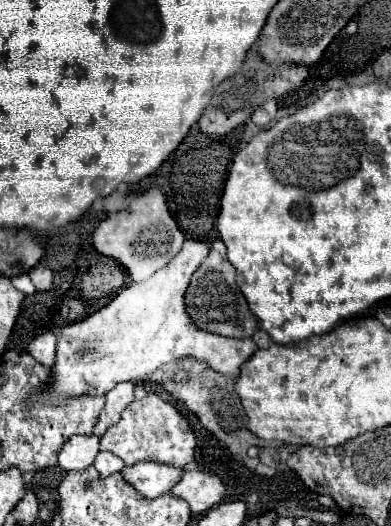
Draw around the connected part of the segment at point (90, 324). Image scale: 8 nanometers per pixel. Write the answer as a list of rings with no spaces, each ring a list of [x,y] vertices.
[[[185,241],[181,253],[167,267],[157,271],[151,279],[147,279],[143,283],[127,285],[109,305],[101,307],[93,315],[89,315],[73,325],[63,327],[59,331],[57,359],[53,365],[55,381],[49,387],[49,391],[35,395],[37,401],[59,403],[59,401],[67,401],[67,399],[79,397],[79,395],[95,397],[95,395],[101,395],[101,393],[113,389],[115,385],[119,385],[123,381],[135,383],[135,381],[143,379],[145,375],[153,373],[155,365],[171,363],[181,357],[193,357],[193,359],[209,365],[213,371],[229,375],[229,377],[239,375],[239,367],[257,351],[255,341],[253,339],[231,339],[231,337],[203,331],[193,323],[193,319],[187,315],[187,309],[185,309],[185,291],[189,287],[191,275],[203,263],[203,259],[207,257],[207,251],[209,251],[209,243],[205,243],[205,241]]]

